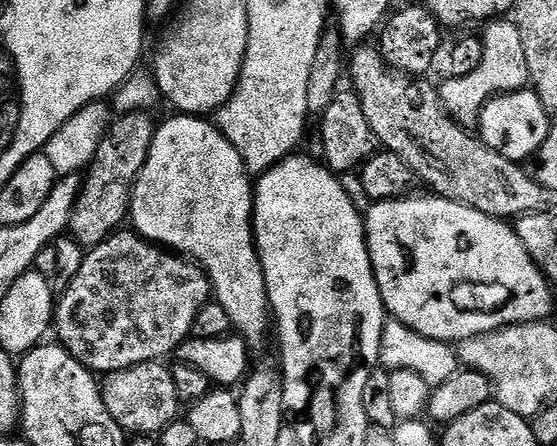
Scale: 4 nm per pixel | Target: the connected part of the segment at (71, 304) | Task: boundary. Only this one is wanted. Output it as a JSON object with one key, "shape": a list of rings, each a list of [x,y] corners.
{"shape":[[[114,236],[86,253],[75,280],[64,287],[55,306],[56,341],[87,369],[104,376],[144,362],[165,360],[193,333],[195,316],[211,300],[209,277],[192,261],[174,256],[140,237]]]}

